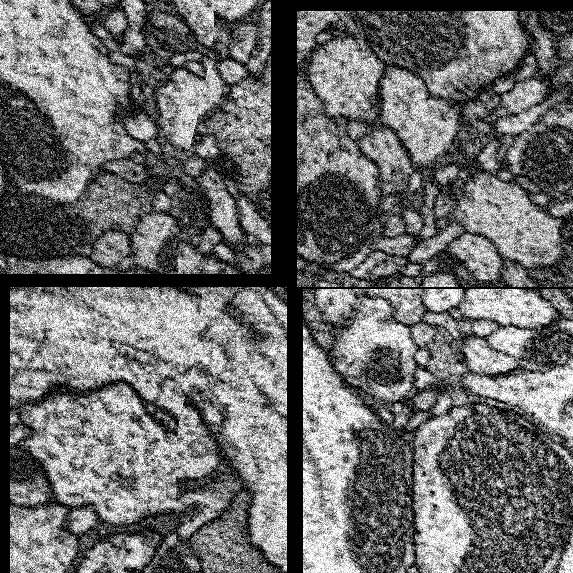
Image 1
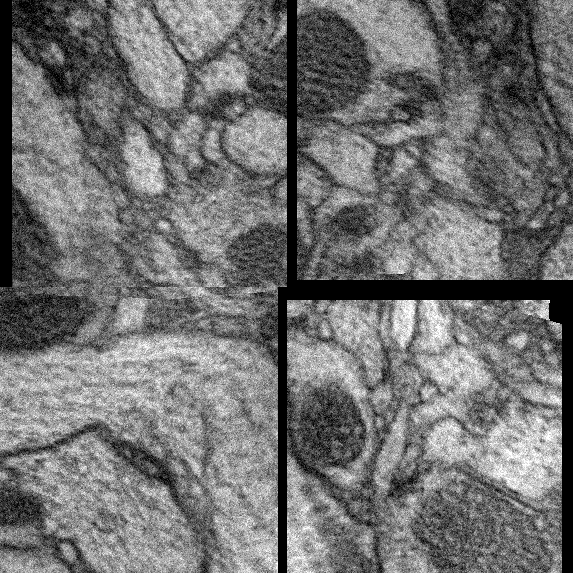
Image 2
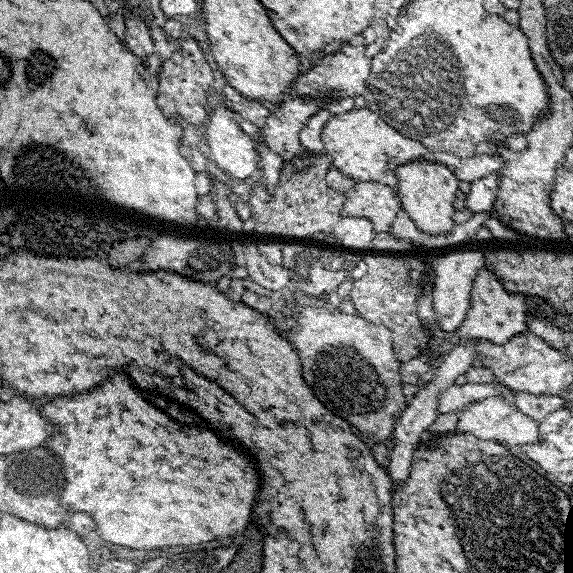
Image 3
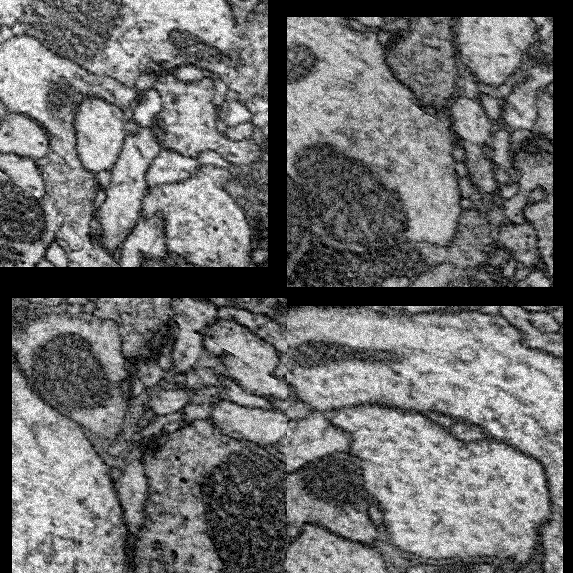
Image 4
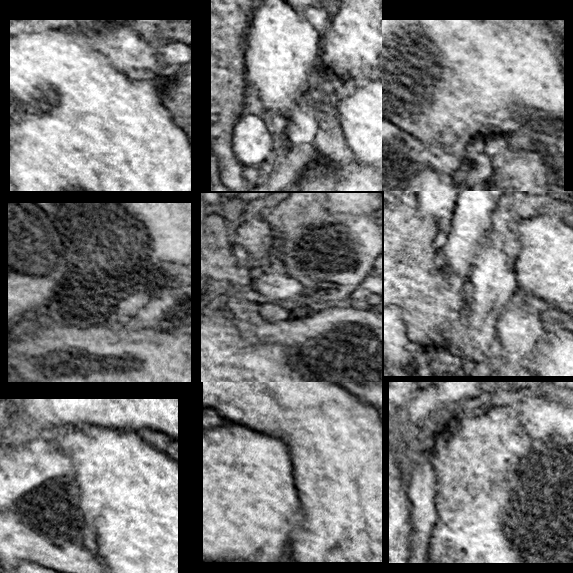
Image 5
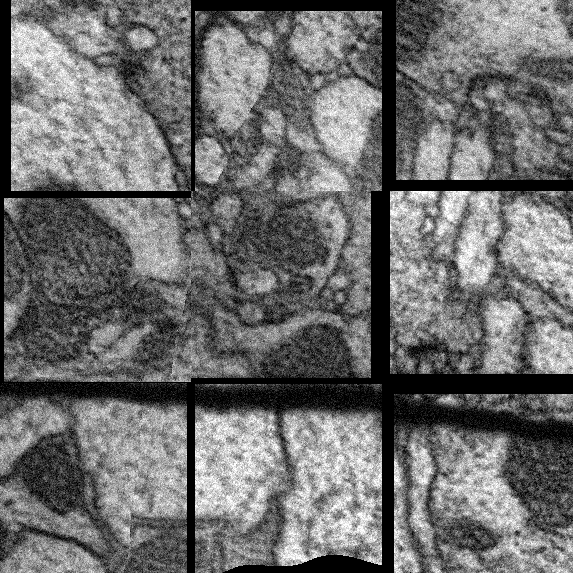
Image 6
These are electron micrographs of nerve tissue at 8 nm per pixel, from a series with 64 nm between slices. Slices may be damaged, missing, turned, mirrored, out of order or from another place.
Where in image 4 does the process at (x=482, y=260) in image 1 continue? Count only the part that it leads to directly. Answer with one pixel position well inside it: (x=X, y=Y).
(x=193, y=313)

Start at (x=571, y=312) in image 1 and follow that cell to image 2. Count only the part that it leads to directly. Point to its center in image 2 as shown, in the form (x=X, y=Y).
(x=509, y=372)

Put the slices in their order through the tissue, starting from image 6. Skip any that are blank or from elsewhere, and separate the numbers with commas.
6, 5, 4, 3, 2, 1

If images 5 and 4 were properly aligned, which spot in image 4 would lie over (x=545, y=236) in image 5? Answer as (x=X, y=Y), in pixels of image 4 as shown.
(x=197, y=201)

